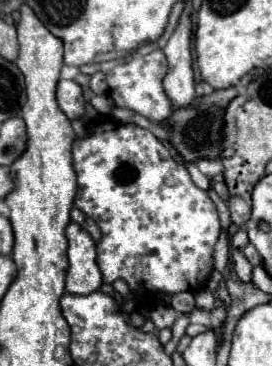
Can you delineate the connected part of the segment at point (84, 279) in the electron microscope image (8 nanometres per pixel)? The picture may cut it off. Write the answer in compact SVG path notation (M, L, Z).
M77 223L67 225L69 239L69 269L67 269L67 285L65 289L75 295L89 295L97 291L103 283L101 271L97 267L97 249L95 241L87 231L83 231Z

